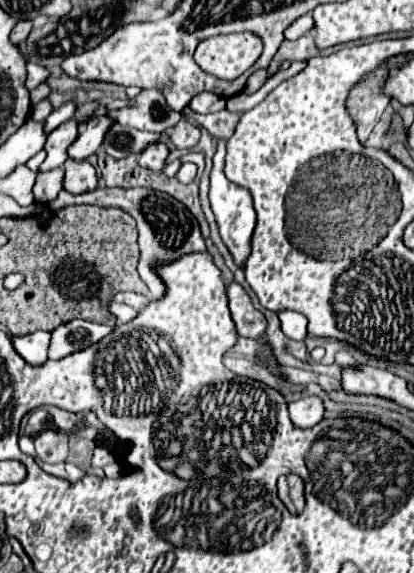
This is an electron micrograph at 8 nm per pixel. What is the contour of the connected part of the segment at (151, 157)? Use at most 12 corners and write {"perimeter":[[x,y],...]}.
{"perimeter":[[164,141],[146,147],[138,155],[138,165],[162,171],[168,159]]}

